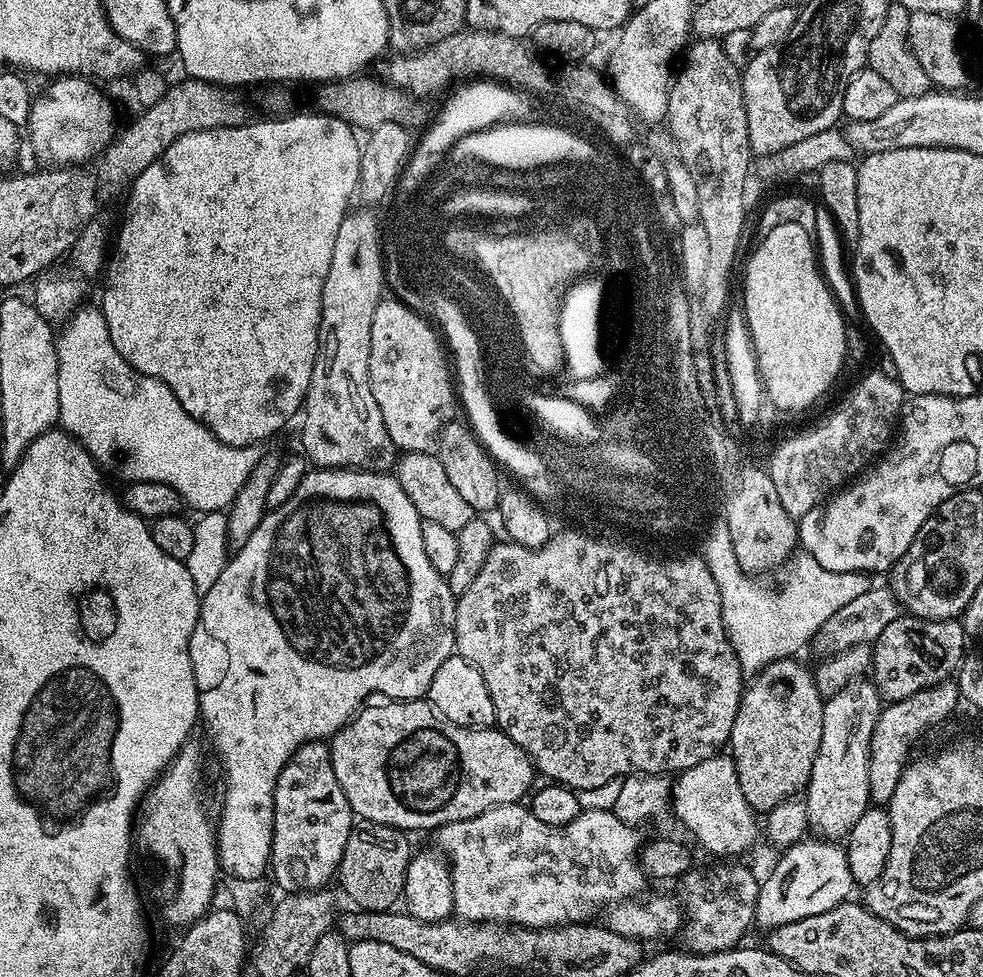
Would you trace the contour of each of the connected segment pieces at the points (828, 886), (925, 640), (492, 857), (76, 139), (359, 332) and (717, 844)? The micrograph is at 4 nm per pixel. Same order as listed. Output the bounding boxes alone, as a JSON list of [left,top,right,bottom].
[[755,838,854,930],[870,614,966,702],[435,804,646,928],[26,74,117,165],[302,207,398,473],[670,754,758,858]]

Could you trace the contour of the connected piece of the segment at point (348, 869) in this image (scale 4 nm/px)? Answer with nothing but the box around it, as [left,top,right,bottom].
[336,821,414,912]

